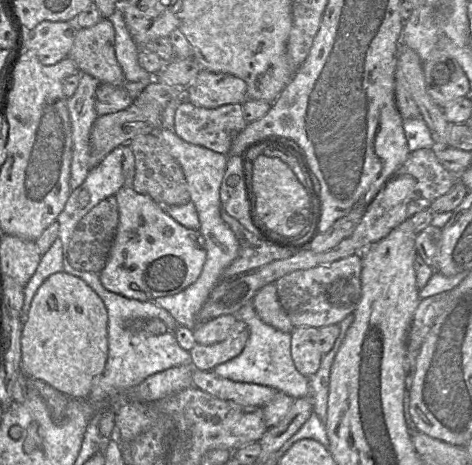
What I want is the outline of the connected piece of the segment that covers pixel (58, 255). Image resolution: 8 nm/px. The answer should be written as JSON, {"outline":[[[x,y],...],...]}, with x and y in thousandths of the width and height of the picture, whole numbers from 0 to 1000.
{"outline":[[[119,512],[104,538],[87,551],[74,587],[51,615],[51,647],[42,669],[47,695],[57,686],[68,643],[87,611],[110,589],[133,583],[133,531],[127,512]]]}

